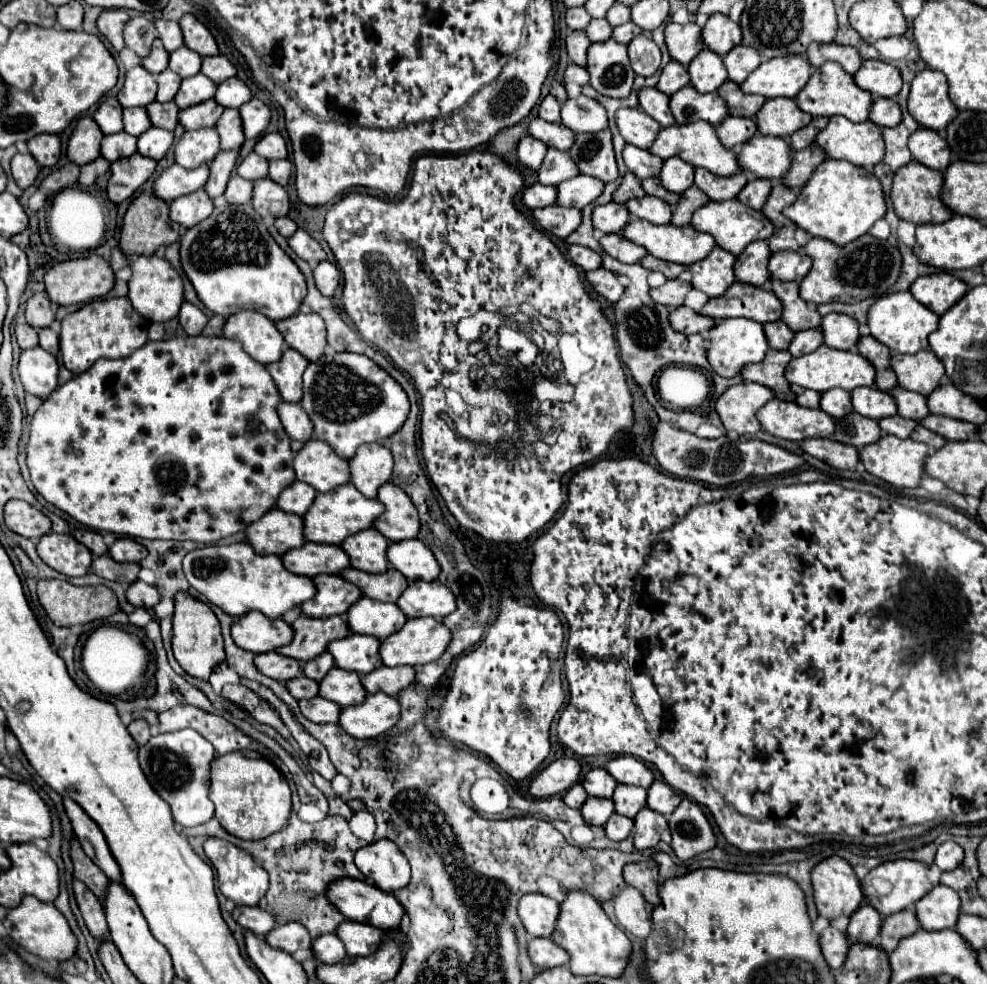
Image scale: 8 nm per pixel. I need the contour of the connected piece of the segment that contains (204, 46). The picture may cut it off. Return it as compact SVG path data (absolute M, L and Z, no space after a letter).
M185 14L179 20L179 24L181 24L181 30L183 30L183 38L185 38L187 48L195 50L201 56L217 56L219 54L219 48L217 48L213 34L193 14Z

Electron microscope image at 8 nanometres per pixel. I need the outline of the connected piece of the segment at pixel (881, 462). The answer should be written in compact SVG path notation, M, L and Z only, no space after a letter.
M891 434L881 436L881 440L865 446L859 452L865 470L871 472L873 476L893 484L895 488L915 488L915 486L921 484L921 480L925 476L925 458L927 458L927 454L929 454L929 446L927 444L915 442L911 438L901 440L901 438L891 436Z

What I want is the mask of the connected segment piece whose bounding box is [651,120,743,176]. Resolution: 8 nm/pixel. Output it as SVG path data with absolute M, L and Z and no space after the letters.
M703 120L701 122L693 122L693 124L687 124L687 126L679 126L679 124L673 124L669 128L663 128L659 134L657 134L657 140L653 142L651 146L651 152L655 152L659 158L667 160L671 156L679 156L683 158L685 162L693 164L693 166L705 166L709 172L717 174L717 176L733 176L737 172L743 172L743 168L739 166L737 162L737 154L729 148L725 148L721 144L721 140L717 140L717 130L715 126L711 124L705 124Z

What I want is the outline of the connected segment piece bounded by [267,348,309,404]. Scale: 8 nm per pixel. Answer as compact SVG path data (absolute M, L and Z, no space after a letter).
M287 348L285 356L277 362L277 364L269 364L267 370L273 376L281 396L285 402L301 402L303 396L303 372L309 366L309 360L301 354L297 354L297 350Z

